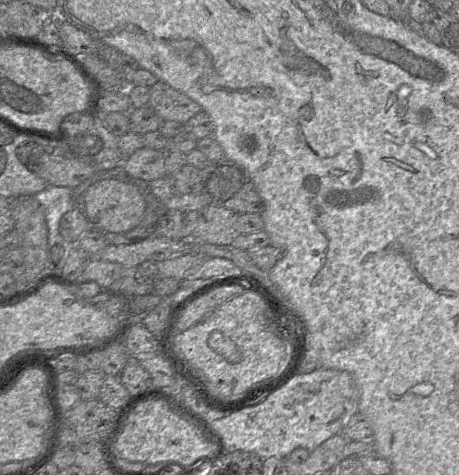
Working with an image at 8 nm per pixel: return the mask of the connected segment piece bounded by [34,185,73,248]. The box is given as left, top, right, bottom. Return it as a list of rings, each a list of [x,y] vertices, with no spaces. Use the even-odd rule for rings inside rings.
[[[47,185],[34,197],[44,207],[49,248],[57,243],[64,243],[60,234],[60,220],[65,213],[73,208],[73,189],[64,186]]]

